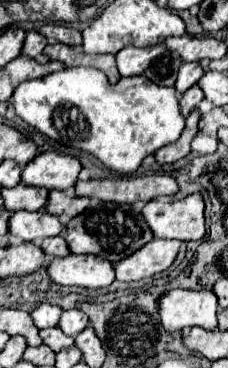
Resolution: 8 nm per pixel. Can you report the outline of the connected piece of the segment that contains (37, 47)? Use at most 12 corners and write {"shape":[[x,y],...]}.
{"shape":[[28,31],[22,55],[48,63],[42,53],[48,41],[38,31]]}

